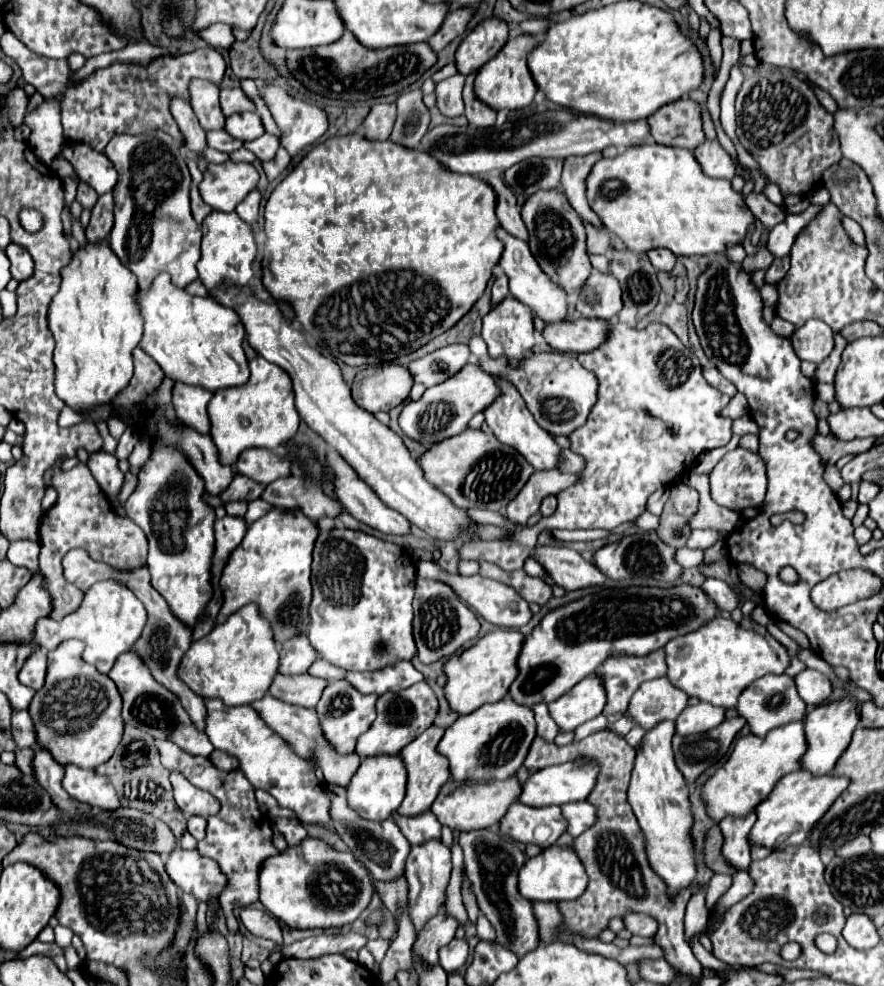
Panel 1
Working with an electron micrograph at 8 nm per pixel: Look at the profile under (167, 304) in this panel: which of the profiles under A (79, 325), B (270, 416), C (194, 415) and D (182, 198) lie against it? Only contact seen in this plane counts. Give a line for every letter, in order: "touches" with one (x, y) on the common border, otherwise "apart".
A: touches (141, 316)
B: touches (237, 385)
C: touches (194, 385)
D: touches (170, 281)

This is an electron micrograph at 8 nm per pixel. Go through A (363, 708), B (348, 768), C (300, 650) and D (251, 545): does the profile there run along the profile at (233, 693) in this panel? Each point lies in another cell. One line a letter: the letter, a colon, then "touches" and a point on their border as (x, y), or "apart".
A: apart
B: touches (259, 699)
C: touches (279, 659)
D: touches (261, 616)

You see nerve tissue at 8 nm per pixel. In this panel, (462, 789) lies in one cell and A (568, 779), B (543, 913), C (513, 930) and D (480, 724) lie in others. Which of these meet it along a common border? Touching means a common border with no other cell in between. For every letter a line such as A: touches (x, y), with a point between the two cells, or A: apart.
A: touches (519, 793)
B: apart
C: touches (476, 830)
D: touches (481, 782)

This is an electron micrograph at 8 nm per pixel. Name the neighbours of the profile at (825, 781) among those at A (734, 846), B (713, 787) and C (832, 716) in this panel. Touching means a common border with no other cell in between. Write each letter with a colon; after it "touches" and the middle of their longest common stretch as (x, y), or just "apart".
A: touches (751, 829)
B: touches (774, 786)
C: touches (814, 774)

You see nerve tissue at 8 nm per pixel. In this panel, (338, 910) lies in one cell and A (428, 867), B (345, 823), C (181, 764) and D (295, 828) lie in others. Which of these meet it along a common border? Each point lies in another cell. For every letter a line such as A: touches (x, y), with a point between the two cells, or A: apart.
A: apart
B: touches (358, 860)
C: touches (259, 873)
D: touches (299, 843)

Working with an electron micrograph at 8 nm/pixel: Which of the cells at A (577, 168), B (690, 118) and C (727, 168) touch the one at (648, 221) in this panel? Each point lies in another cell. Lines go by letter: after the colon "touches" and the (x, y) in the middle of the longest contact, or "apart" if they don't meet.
A: touches (588, 200)
B: touches (670, 146)
C: touches (704, 172)

